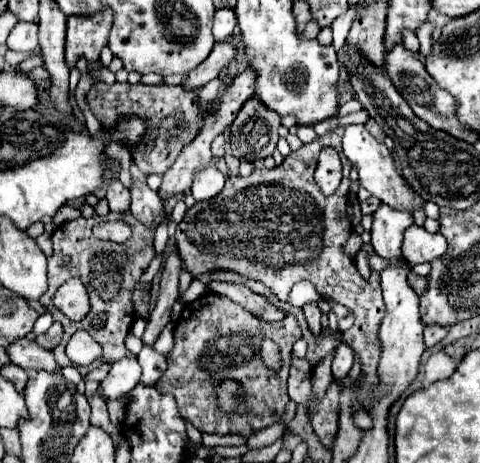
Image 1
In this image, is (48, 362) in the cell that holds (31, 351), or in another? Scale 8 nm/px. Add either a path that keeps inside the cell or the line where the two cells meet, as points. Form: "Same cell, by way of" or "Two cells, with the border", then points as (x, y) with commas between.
Same cell, by way of (40, 354)

